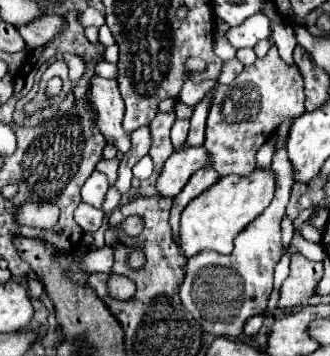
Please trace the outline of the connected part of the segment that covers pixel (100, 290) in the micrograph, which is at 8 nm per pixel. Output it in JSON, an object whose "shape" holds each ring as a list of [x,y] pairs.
{"shape":[[[93,273],[93,275],[89,275],[87,285],[97,291],[99,299],[105,299],[105,273]]]}

